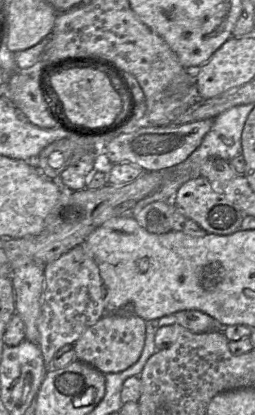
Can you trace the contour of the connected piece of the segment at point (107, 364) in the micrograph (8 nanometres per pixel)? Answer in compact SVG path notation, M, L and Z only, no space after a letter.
M105 313L74 343L76 360L87 363L104 375L126 370L141 356L146 336L147 321L137 315Z

